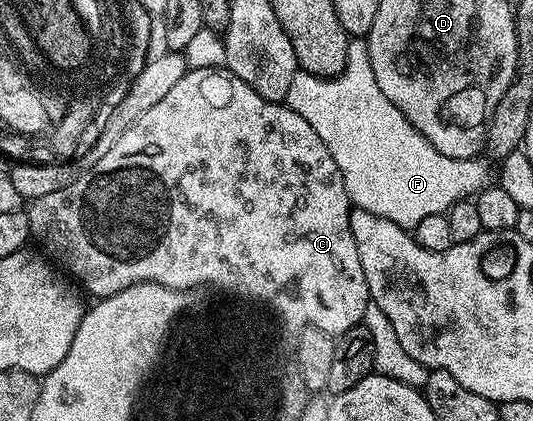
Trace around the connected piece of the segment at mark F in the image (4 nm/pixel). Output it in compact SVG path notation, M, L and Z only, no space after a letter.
M360 39L349 40L346 67L336 77L315 77L309 73L298 71L294 79L290 79L290 91L286 98L289 109L293 109L314 131L318 131L318 139L326 143L326 151L330 151L334 163L338 163L338 171L342 171L342 179L346 183L348 200L357 209L365 209L382 219L390 219L402 228L412 231L419 221L429 215L447 212L449 206L456 201L475 196L490 181L488 167L475 157L470 160L456 160L442 155L437 148L413 125L378 87L378 79L374 79L374 67L370 67L370 55L367 44Z

